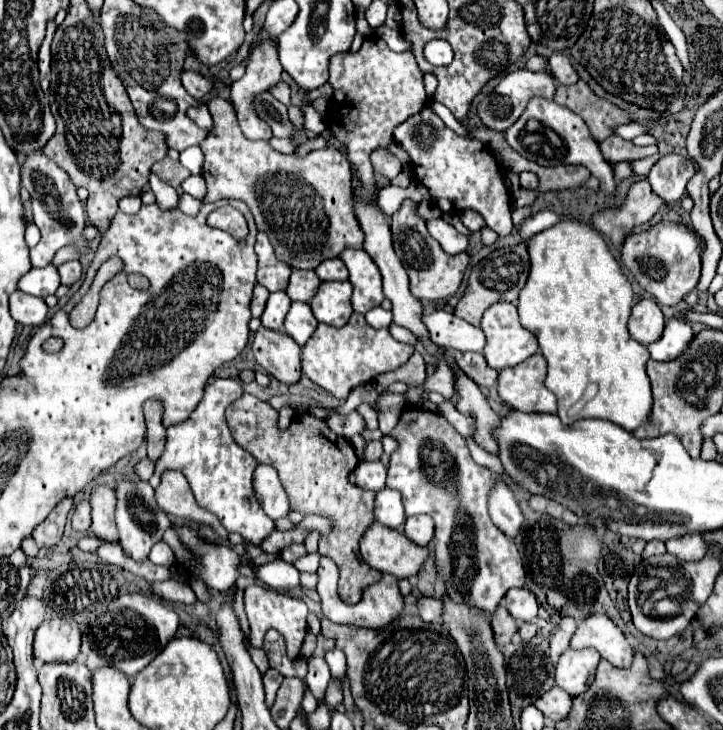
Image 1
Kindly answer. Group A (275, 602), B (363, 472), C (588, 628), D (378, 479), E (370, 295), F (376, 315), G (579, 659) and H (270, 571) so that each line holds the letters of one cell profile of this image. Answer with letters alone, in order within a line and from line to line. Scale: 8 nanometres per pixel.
A
B D
C
E
F
G
H

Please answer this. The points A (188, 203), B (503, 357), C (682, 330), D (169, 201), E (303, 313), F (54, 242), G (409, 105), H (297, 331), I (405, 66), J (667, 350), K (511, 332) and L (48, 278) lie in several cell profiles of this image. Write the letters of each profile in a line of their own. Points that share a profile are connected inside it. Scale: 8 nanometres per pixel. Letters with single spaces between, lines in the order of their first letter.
A
B K
C J
D
E H
F
G I
L

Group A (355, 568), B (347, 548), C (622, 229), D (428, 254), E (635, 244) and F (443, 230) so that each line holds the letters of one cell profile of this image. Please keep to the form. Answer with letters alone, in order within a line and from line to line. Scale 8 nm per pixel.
A B
C
D
E
F

